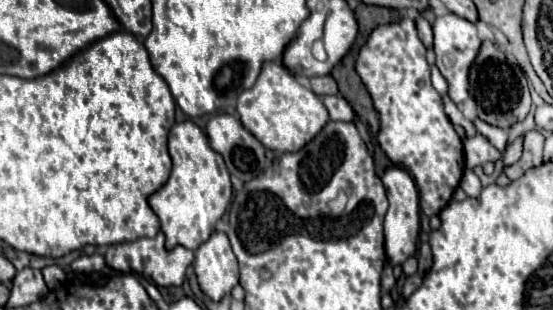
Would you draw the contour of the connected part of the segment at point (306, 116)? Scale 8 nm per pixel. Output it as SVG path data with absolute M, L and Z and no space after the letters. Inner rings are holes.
M272 61L264 63L258 81L250 89L240 93L236 109L240 113L242 125L266 149L272 149L278 153L302 149L302 145L312 141L322 131L326 121L330 121L322 99L314 91L302 87L284 65L278 65Z

